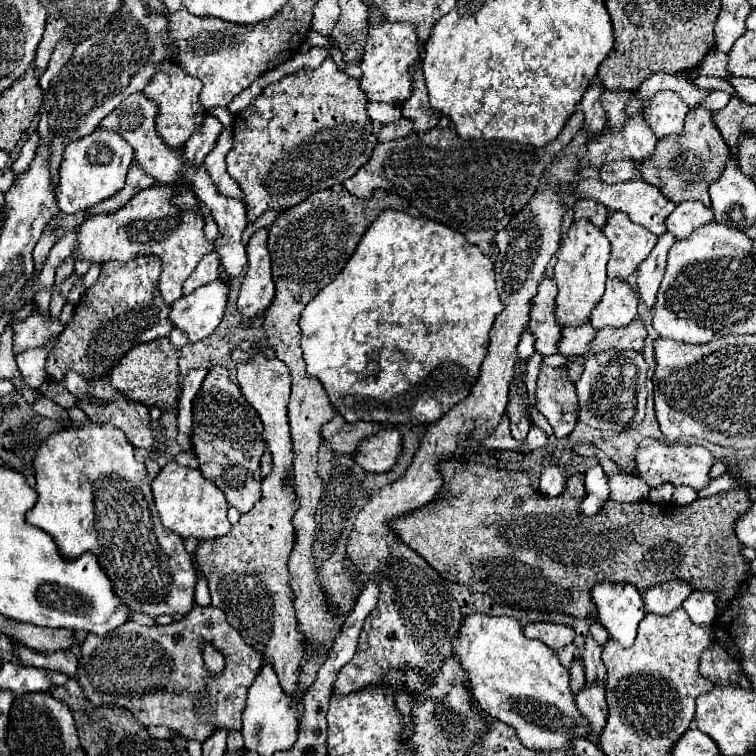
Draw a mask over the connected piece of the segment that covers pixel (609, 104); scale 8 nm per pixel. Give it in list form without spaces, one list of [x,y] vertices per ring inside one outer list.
[[[602,88],[602,106],[606,108],[606,120],[608,120],[610,132],[620,132],[620,128],[624,128],[626,104],[628,104],[630,96],[636,98],[636,92],[626,90],[626,88],[616,88],[616,90]]]

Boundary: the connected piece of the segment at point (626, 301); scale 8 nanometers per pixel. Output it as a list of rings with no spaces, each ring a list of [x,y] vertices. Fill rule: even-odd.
[[[608,280],[602,300],[592,310],[590,324],[594,330],[606,326],[620,328],[630,324],[638,316],[638,296],[624,280]]]

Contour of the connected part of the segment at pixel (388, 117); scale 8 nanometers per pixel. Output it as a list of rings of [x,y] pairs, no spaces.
[[[372,102],[368,104],[368,116],[374,122],[380,124],[394,124],[396,120],[400,120],[400,106],[390,106],[390,104],[382,104],[382,102]]]

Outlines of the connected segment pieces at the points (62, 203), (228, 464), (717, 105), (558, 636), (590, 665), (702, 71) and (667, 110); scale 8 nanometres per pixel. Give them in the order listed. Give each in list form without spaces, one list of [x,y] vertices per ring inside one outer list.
[[[94,130],[90,136],[68,144],[60,166],[60,188],[56,194],[60,210],[66,214],[78,214],[116,194],[124,186],[130,162],[132,148],[116,132]]]
[[[212,366],[208,372],[198,396],[194,398],[192,424],[192,452],[198,458],[200,472],[214,480],[230,506],[240,514],[246,514],[260,500],[260,458],[266,450],[266,440],[262,436],[260,416],[250,408],[240,388],[230,380],[228,368]]]
[[[714,90],[710,96],[706,96],[706,98],[702,100],[700,106],[706,108],[706,110],[722,110],[722,108],[728,104],[728,100],[730,100],[730,94],[728,94],[728,92],[718,92],[718,90]]]
[[[532,622],[524,626],[524,636],[526,638],[536,638],[542,640],[548,648],[554,652],[562,650],[564,646],[572,644],[574,640],[574,630],[570,626],[562,624],[550,624],[550,622]]]
[[[592,636],[586,638],[586,650],[584,650],[584,672],[586,672],[586,680],[588,684],[606,684],[606,668],[602,664],[602,648],[594,642]]]
[[[712,50],[696,70],[700,76],[726,78],[728,76],[728,54],[720,52],[720,50]]]
[[[670,90],[656,92],[652,98],[642,100],[644,106],[644,120],[650,124],[654,136],[666,138],[670,134],[682,134],[684,118],[690,108],[686,108],[686,102]]]

